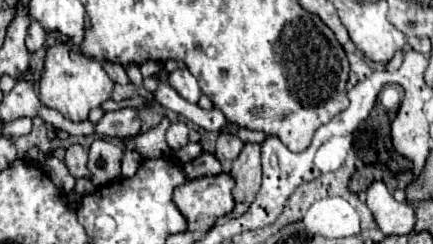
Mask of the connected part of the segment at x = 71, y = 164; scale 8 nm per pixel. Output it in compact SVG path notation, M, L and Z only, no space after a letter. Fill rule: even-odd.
M80 144L68 146L64 164L74 178L90 178L90 170L86 168L86 150Z

